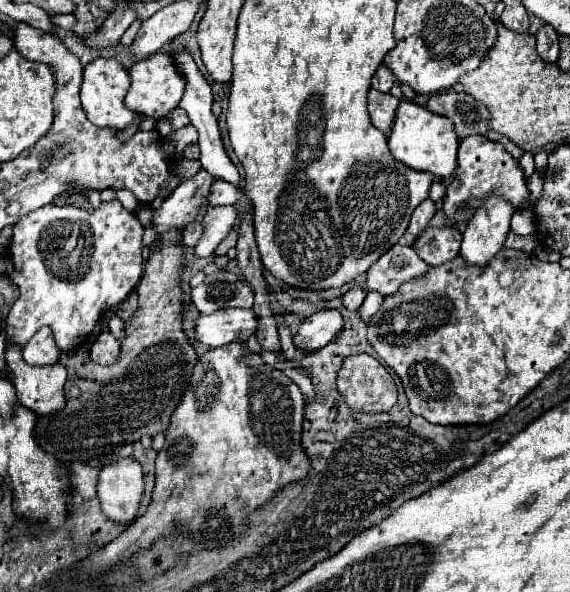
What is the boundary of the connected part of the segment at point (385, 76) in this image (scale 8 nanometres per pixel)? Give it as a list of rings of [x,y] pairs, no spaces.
[[[381,66],[381,68],[375,72],[375,76],[373,76],[373,88],[379,90],[379,92],[389,92],[393,84],[395,84],[393,74],[389,72],[389,68]]]

